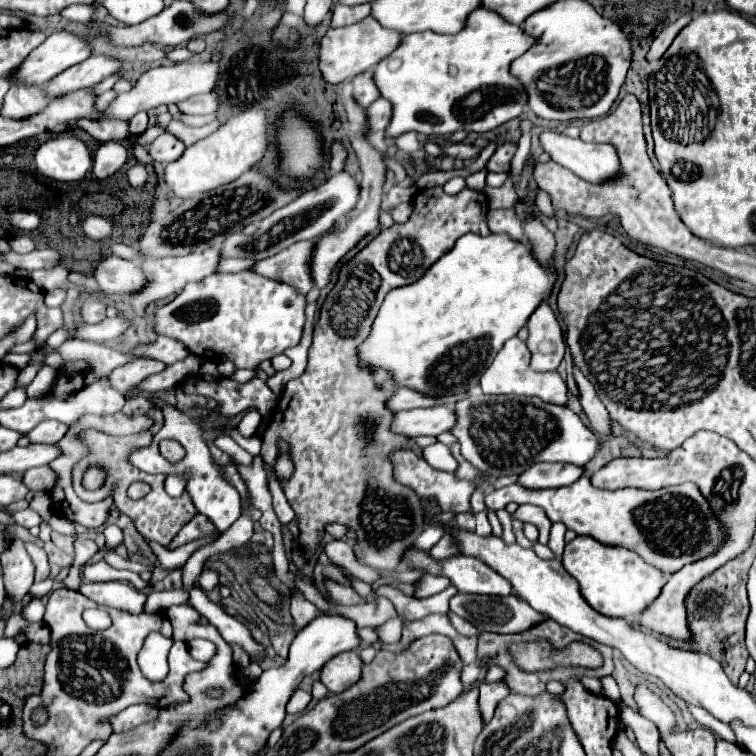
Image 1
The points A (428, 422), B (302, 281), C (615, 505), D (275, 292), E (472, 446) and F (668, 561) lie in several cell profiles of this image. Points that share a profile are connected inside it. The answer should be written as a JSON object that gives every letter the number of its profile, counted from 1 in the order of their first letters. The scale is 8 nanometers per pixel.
{"A":1,"B":2,"C":3,"D":4,"E":5,"F":3}

